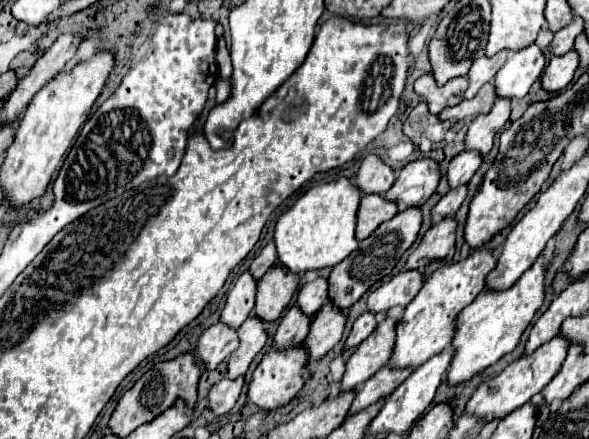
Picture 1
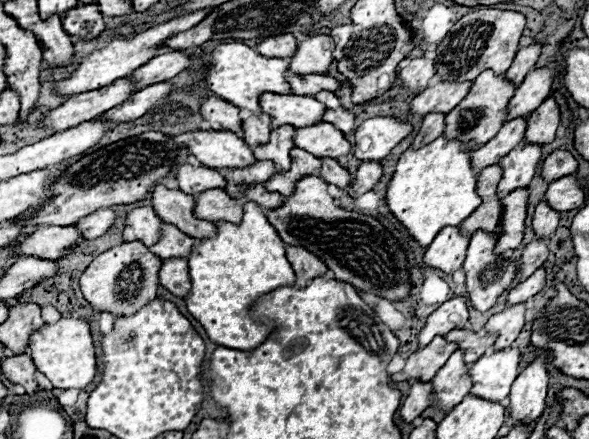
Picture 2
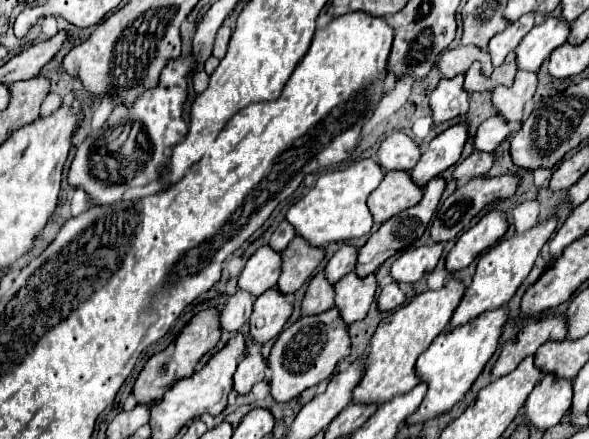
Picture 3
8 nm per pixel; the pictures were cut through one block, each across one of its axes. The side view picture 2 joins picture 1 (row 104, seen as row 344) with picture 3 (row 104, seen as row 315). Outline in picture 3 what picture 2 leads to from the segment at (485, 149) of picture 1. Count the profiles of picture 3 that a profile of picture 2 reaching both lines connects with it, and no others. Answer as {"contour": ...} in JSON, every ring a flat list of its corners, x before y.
{"contour":[[518,70,512,86,496,86,492,92,492,104,508,120,516,122,522,116,524,104,534,96,538,86,538,74]]}

